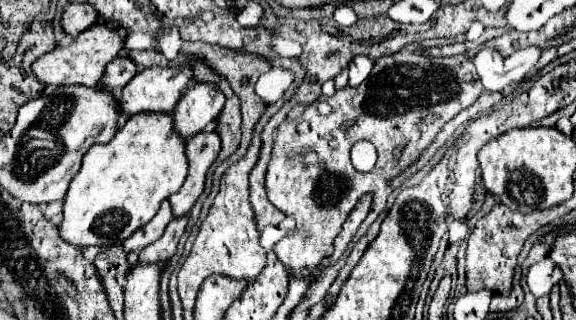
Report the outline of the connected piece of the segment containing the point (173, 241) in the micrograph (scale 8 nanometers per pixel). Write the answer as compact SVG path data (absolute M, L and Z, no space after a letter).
M187 217L171 219L171 223L167 225L163 237L139 251L139 255L137 255L137 265L167 263L167 261L173 257L175 249L177 249L177 243L179 243L179 237L181 237L183 231L185 231L185 225L187 225Z

